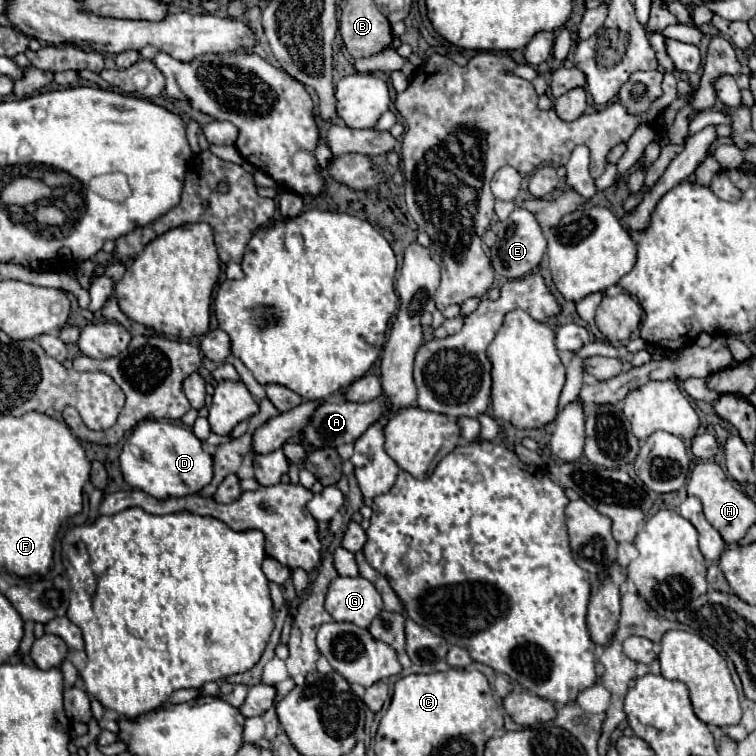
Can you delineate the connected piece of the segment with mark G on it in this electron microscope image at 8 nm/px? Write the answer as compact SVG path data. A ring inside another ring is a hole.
M338 576L328 586L324 608L336 622L352 622L368 628L382 610L382 598L374 584L362 576Z

